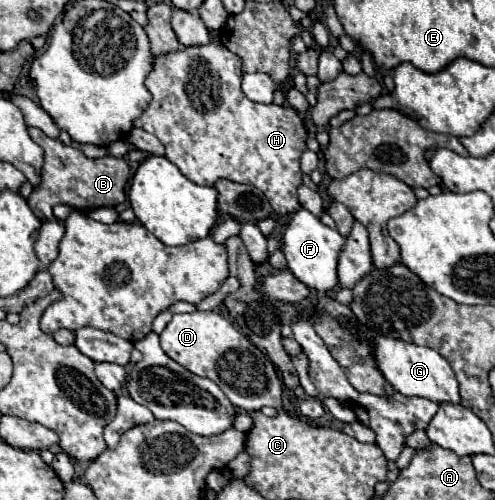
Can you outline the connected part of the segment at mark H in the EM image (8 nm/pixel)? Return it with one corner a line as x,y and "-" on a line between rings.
218,38
204,46
186,46
182,50
158,54
152,72
146,78
146,88
152,92
152,102
140,118
134,120
136,128
154,134
166,148
166,158
184,172
192,182
212,186
216,180
226,178
240,184
252,184
262,190
274,212
292,214
300,208
298,186
302,184
300,156
306,150
306,130
302,118
294,108
276,104
256,104
248,100
240,88
242,60

